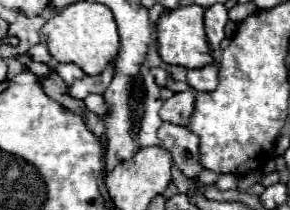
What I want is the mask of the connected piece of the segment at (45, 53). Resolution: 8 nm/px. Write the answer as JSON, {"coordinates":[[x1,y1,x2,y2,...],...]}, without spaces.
{"coordinates":[[34,45,34,47,28,51,28,55,32,57,32,61,40,61,40,63,46,63,46,65,52,65,52,67,58,65,56,59,50,55,50,51,48,51,46,45]]}

